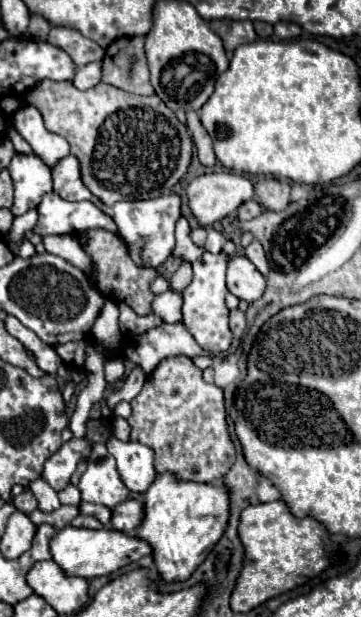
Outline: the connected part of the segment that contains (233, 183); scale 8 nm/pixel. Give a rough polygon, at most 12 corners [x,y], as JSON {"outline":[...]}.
{"outline":[[206,173],[186,187],[200,227],[252,199],[240,173]]}

